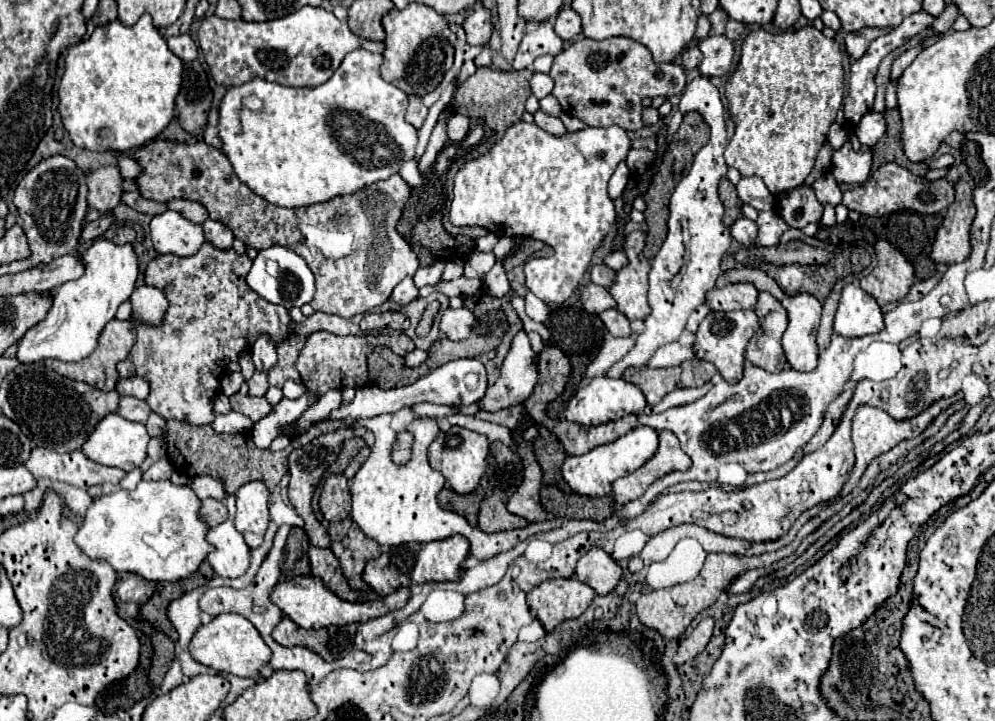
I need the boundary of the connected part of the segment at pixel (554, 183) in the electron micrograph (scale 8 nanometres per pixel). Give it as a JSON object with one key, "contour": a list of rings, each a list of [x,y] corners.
{"contour":[[[523,120],[511,124],[505,132],[505,136],[493,144],[485,154],[481,154],[479,158],[471,158],[467,160],[455,174],[455,180],[453,180],[453,202],[451,202],[451,210],[449,210],[449,222],[453,226],[483,226],[487,232],[491,234],[497,234],[497,236],[531,236],[535,240],[541,240],[549,246],[553,246],[555,254],[551,258],[543,259],[528,259],[524,263],[525,284],[527,288],[537,296],[541,298],[543,302],[553,302],[553,304],[561,304],[565,302],[573,292],[575,288],[579,286],[581,278],[583,278],[583,272],[587,270],[591,258],[593,258],[593,252],[599,248],[601,240],[605,238],[605,234],[611,230],[611,226],[615,224],[615,208],[613,208],[613,200],[609,198],[607,194],[607,182],[615,170],[615,166],[625,160],[627,152],[631,148],[631,142],[627,138],[627,132],[619,126],[609,126],[609,128],[583,128],[583,130],[577,130],[577,132],[565,132],[563,136],[553,136],[553,134],[547,134],[545,130],[541,130],[537,124],[527,124]]]}

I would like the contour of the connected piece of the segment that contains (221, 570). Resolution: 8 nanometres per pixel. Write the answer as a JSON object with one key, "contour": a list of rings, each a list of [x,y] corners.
{"contour":[[[233,494],[227,498],[227,510],[227,520],[207,532],[207,542],[215,546],[215,550],[207,554],[207,562],[217,576],[237,578],[249,566],[249,548],[235,530],[236,497]]]}

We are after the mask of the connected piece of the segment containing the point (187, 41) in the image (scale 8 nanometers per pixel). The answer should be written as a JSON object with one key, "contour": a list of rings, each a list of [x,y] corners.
{"contour":[[[189,34],[167,38],[167,44],[169,44],[169,50],[183,62],[191,62],[197,58],[197,46]]]}

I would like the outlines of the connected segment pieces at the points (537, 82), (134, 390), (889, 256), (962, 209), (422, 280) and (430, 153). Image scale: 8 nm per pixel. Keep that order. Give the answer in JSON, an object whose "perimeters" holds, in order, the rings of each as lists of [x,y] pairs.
{"perimeters":[[[[533,72],[533,78],[531,78],[531,90],[533,90],[533,94],[541,100],[543,96],[547,96],[547,94],[551,94],[551,90],[553,90],[553,80],[551,80],[551,76],[549,74],[541,74],[541,72]]],[[[139,376],[121,378],[117,382],[117,392],[119,392],[119,396],[135,396],[139,400],[145,400],[149,396],[149,384]]],[[[887,240],[875,244],[879,264],[875,270],[859,280],[859,286],[877,300],[879,306],[899,302],[913,284],[913,266]]],[[[965,180],[955,182],[955,200],[947,208],[947,216],[937,228],[931,248],[931,260],[953,264],[969,256],[969,226],[975,216],[975,204],[971,198],[971,186]]],[[[435,260],[431,266],[419,268],[419,270],[417,270],[417,274],[413,276],[415,286],[417,286],[417,288],[421,288],[421,286],[425,286],[425,284],[437,284],[437,282],[441,280],[443,268],[445,268],[445,260]]],[[[445,110],[445,112],[441,112],[441,116],[439,116],[435,128],[433,128],[433,134],[431,134],[431,138],[429,138],[429,144],[427,144],[427,148],[425,148],[425,154],[423,154],[421,160],[419,160],[419,170],[421,170],[421,174],[425,174],[425,170],[427,170],[429,166],[433,166],[437,154],[443,150],[443,146],[445,146],[447,140],[449,140],[449,138],[447,138],[447,120],[449,120],[449,112]]]]}

